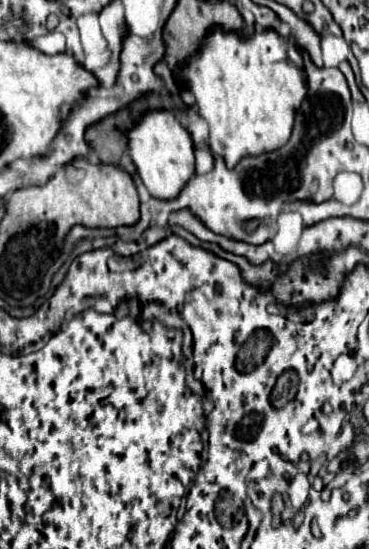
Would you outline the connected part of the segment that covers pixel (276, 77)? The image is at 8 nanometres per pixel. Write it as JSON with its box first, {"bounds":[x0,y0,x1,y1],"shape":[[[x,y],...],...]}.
{"bounds":[177,28,307,168],"shape":[[[213,28],[211,36],[207,36],[207,40],[203,42],[199,56],[195,56],[195,60],[187,60],[187,64],[183,64],[177,74],[181,76],[187,92],[195,98],[199,114],[209,122],[211,150],[223,156],[229,168],[235,168],[239,160],[247,156],[273,152],[287,144],[293,130],[295,112],[307,94],[303,56],[293,42],[283,40],[275,30],[255,32],[249,38],[235,32],[225,34],[221,28]]]}

